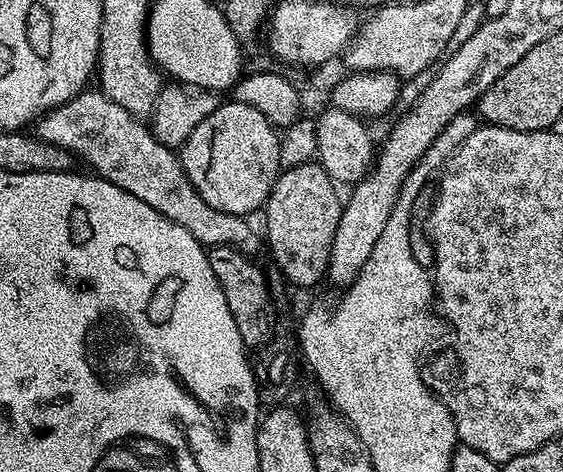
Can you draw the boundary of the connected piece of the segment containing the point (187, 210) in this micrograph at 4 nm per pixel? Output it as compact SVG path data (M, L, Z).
M91 92L79 93L61 107L44 113L34 126L34 136L68 149L72 158L79 160L80 157L85 164L92 165L95 168L92 170L104 181L129 191L129 195L137 195L141 203L149 203L153 211L161 211L173 219L173 223L181 223L204 247L232 245L242 253L254 254L254 249L261 245L261 237L255 234L247 217L209 207L209 203L197 195L197 187L193 187L189 175L185 175L178 152L172 146L162 145L140 118L113 103L103 92Z

